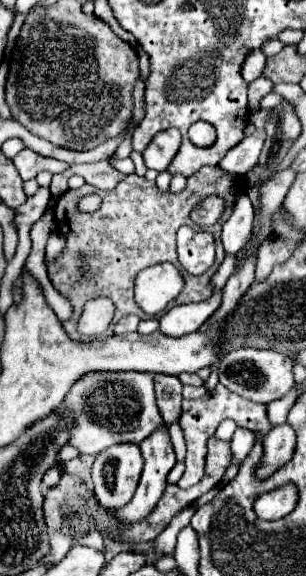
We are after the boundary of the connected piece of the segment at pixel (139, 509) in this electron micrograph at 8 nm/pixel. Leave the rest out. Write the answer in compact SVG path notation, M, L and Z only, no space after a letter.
M167 425L163 427L163 431L153 431L153 435L143 439L141 451L143 451L145 467L141 473L139 487L137 487L131 503L127 503L127 507L121 507L119 511L115 511L115 515L121 523L141 521L153 511L153 507L157 505L157 501L163 495L163 489L167 485L167 473L177 463Z

